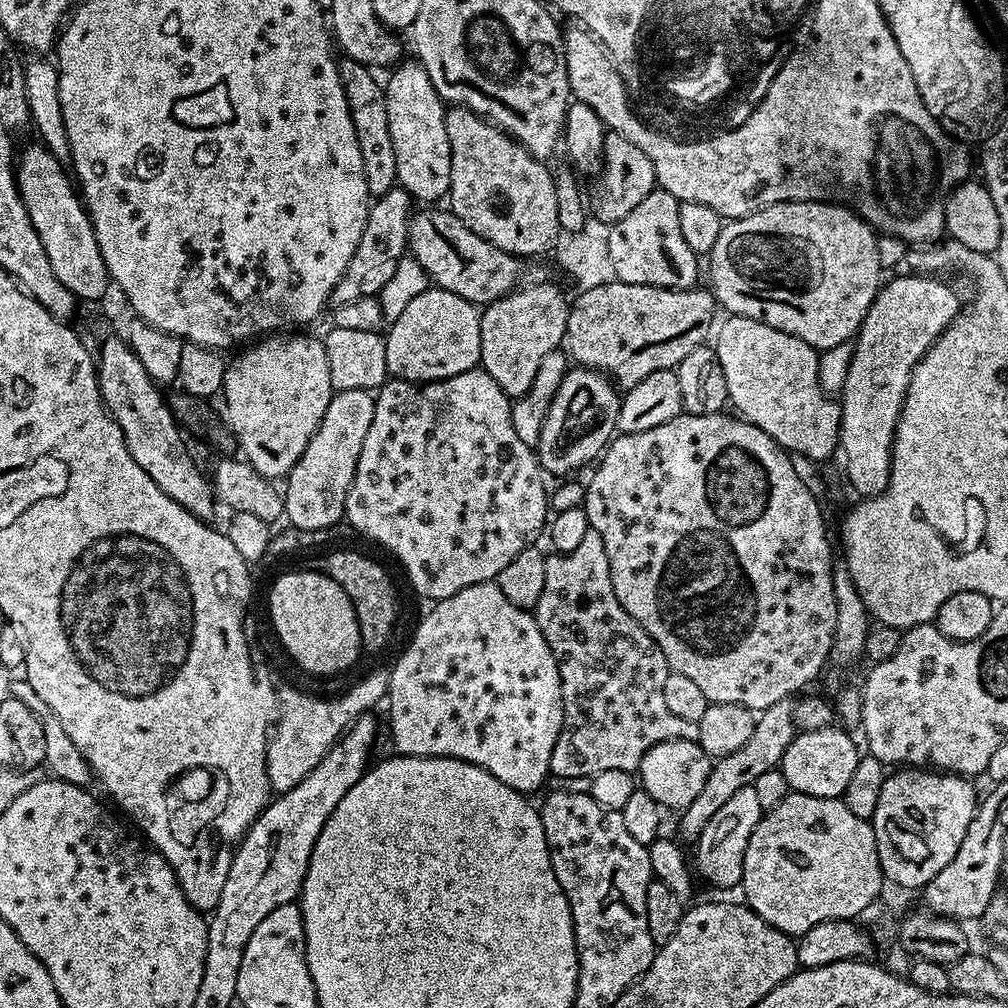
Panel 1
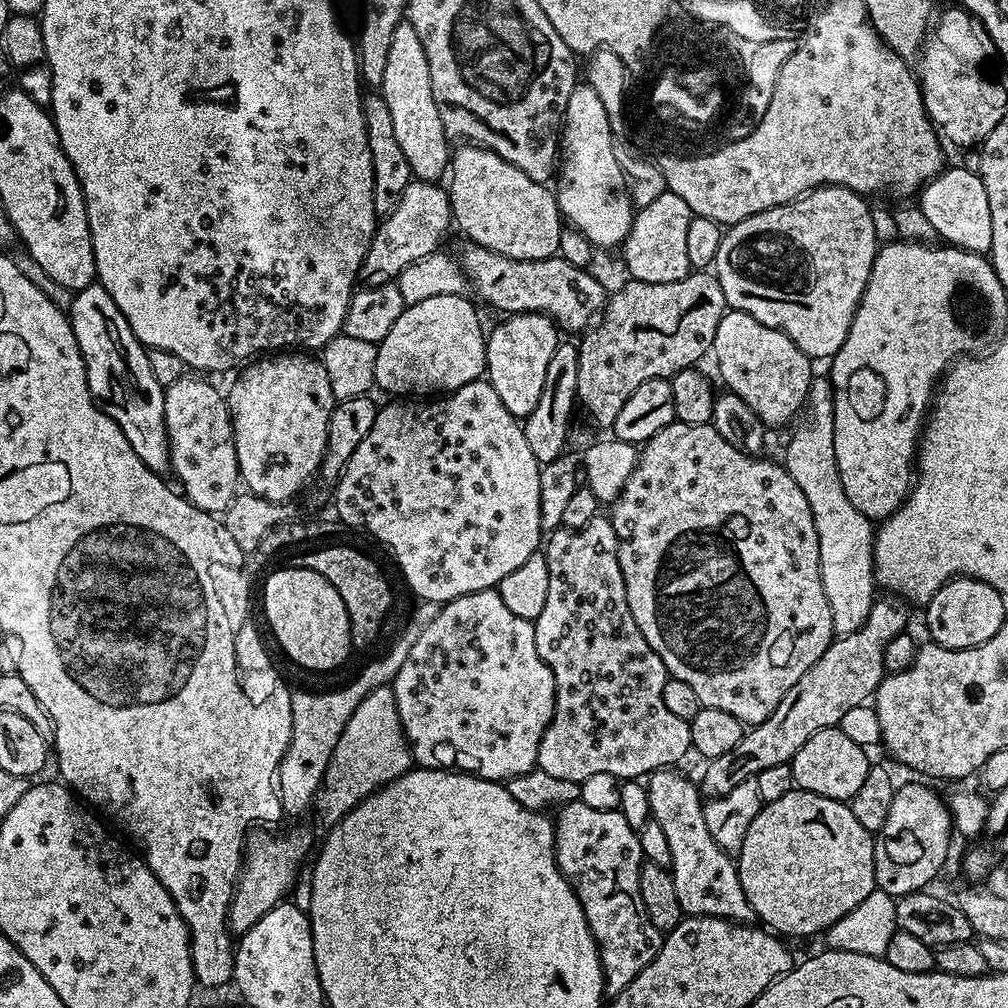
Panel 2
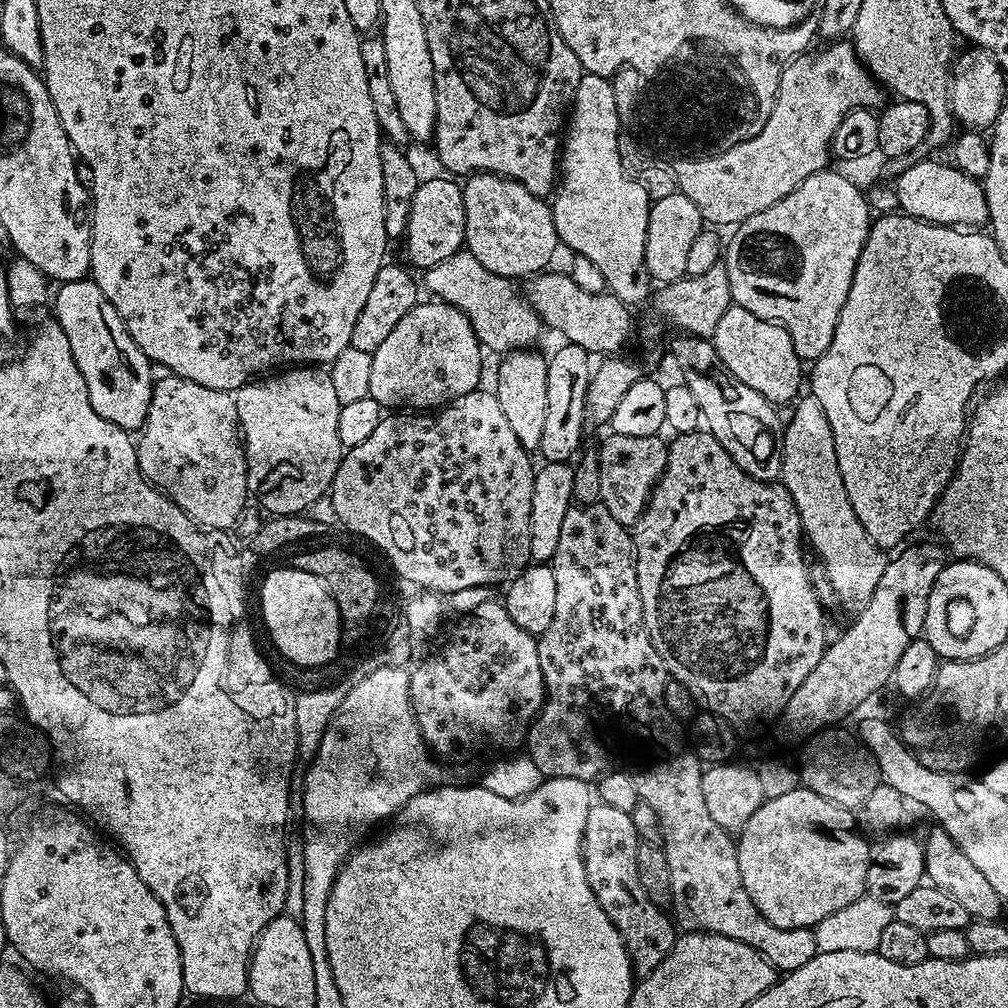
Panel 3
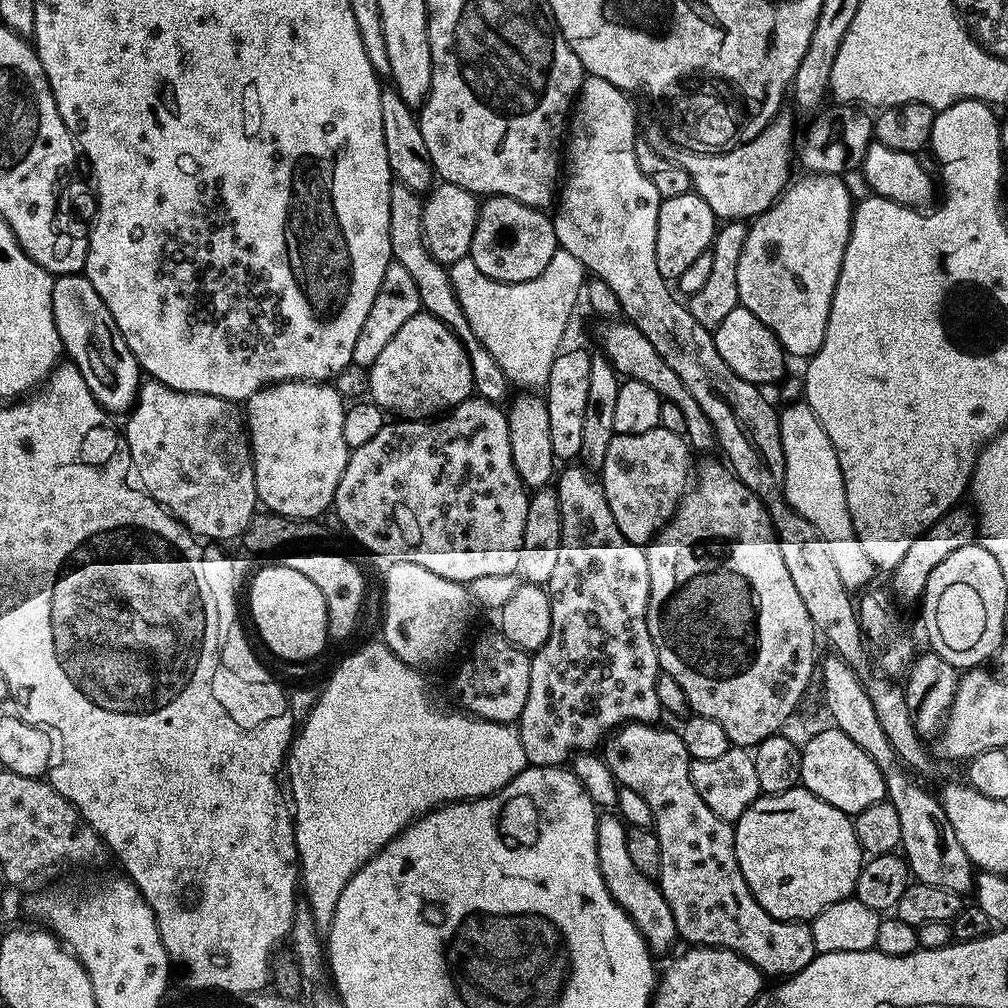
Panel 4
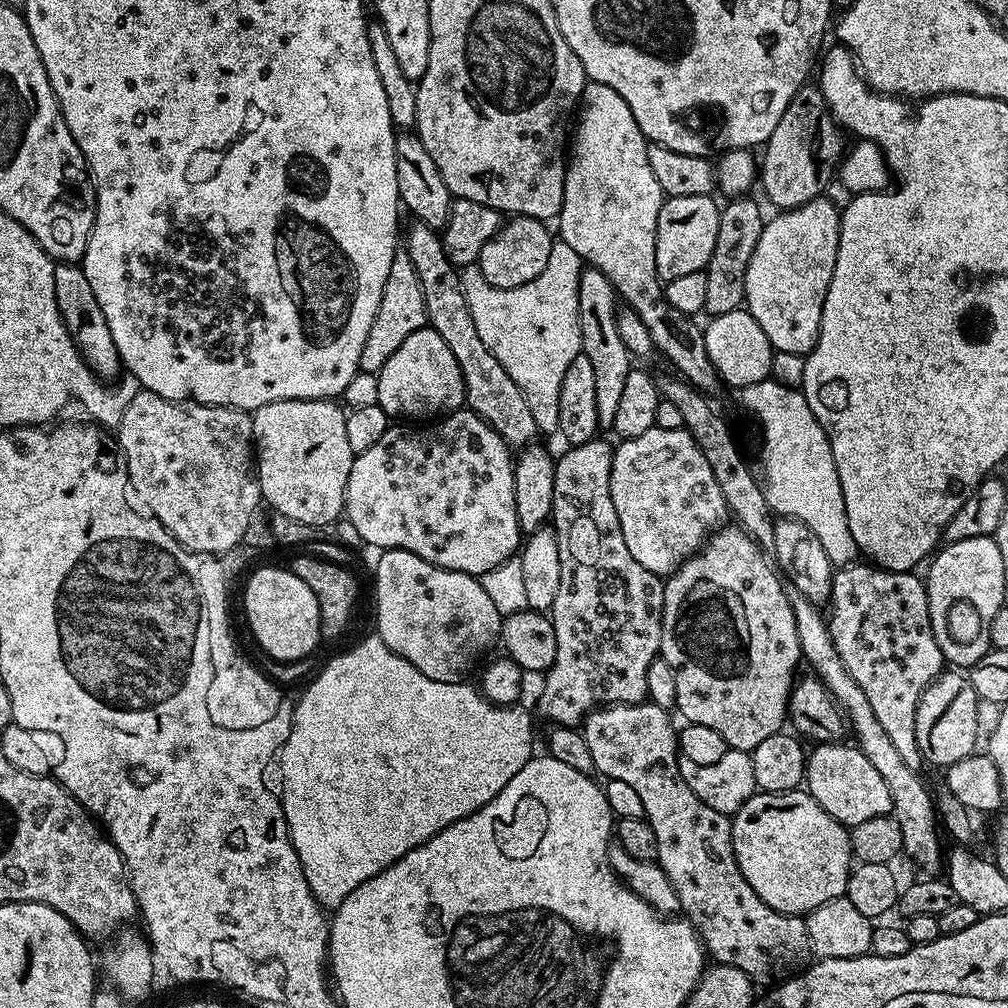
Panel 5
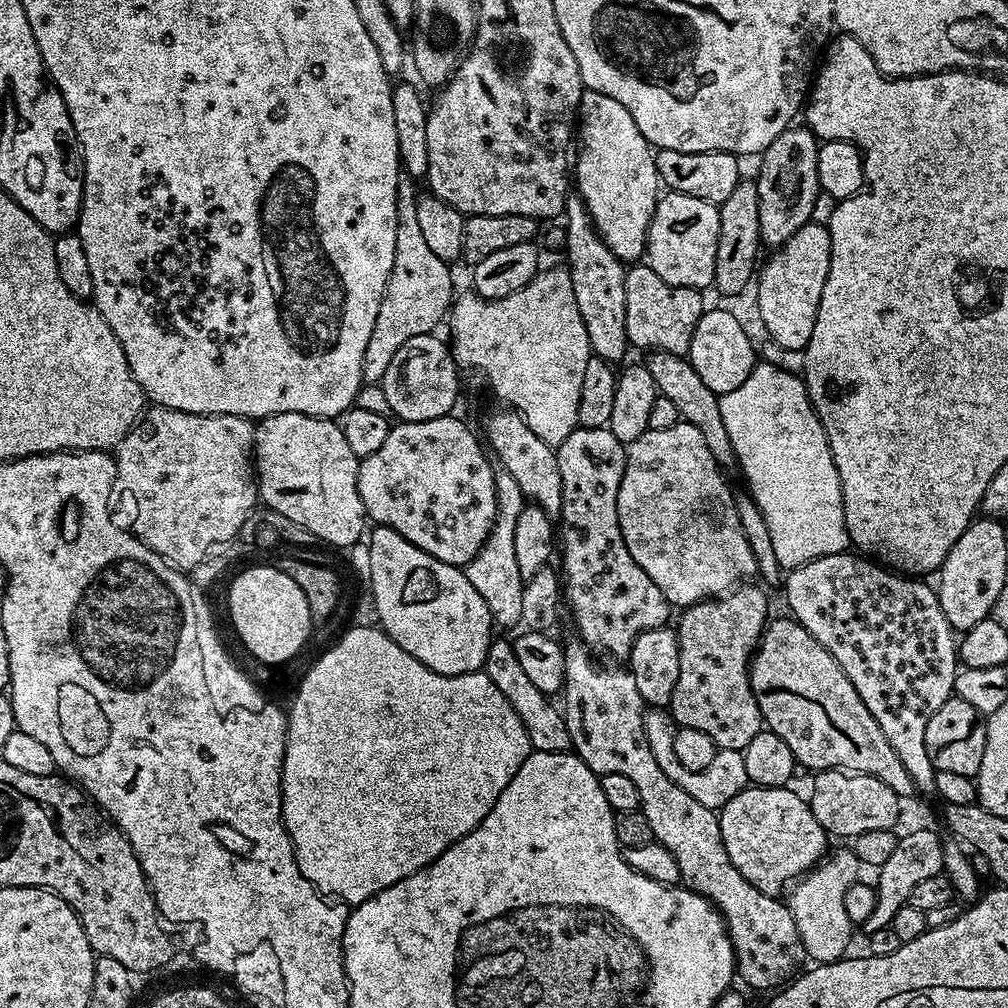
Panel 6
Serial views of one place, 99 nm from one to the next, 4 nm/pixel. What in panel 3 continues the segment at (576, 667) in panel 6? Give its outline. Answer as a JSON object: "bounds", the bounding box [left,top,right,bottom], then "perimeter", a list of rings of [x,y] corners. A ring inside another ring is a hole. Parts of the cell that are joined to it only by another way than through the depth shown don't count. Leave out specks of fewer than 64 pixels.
{"bounds":[631,754,817,974],"perimeter":[[[694,754],[688,756],[672,756],[669,760],[656,760],[645,768],[631,773],[639,803],[651,806],[654,814],[658,814],[662,847],[666,854],[666,862],[670,862],[670,890],[672,891],[671,911],[674,920],[684,932],[709,932],[722,934],[726,938],[734,938],[738,942],[746,942],[777,973],[787,974],[806,966],[810,958],[817,954],[814,934],[811,928],[779,928],[774,926],[754,906],[750,894],[746,894],[746,886],[742,886],[742,874],[738,870],[738,854],[733,833],[722,830],[714,818],[710,818],[710,810],[706,810],[706,801],[702,798],[702,761]]]}

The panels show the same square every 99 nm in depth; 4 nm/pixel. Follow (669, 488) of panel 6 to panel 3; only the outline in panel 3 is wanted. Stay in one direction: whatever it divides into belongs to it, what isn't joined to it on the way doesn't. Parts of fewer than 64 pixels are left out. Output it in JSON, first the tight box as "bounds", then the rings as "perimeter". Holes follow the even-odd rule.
{"bounds":[599,434,668,526],"perimeter":[[[608,434],[604,445],[599,445],[600,477],[602,490],[599,503],[603,504],[618,522],[625,526],[635,525],[636,520],[644,513],[644,507],[652,496],[652,490],[660,481],[668,461],[668,444],[660,441],[659,435],[630,438]]]}

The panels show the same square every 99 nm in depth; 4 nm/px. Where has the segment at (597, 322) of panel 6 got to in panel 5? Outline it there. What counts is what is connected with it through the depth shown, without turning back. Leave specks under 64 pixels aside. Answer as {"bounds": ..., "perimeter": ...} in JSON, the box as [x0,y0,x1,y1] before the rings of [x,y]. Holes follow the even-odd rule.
{"bounds":[578,267,634,429],"perimeter":[[[585,267],[578,282],[578,326],[580,327],[580,350],[590,358],[594,366],[594,394],[598,398],[598,422],[601,429],[612,428],[614,414],[618,414],[618,402],[626,383],[626,374],[634,371],[634,357],[629,352],[622,334],[618,334],[616,309],[618,297],[610,278],[597,268]]]}

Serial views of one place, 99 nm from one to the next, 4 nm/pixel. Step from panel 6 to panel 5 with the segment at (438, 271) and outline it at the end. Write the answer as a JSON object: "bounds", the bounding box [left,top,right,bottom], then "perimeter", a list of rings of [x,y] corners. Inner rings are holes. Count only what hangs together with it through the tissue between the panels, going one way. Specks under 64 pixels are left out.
{"bounds":[360,251,428,374],"perimeter":[[[397,251],[394,262],[390,262],[390,274],[386,274],[386,286],[382,286],[382,302],[378,302],[378,314],[374,314],[374,326],[370,326],[370,334],[366,334],[366,346],[362,346],[360,372],[378,374],[382,366],[386,366],[386,358],[414,334],[414,330],[425,327],[428,323],[426,298],[422,294],[422,282],[418,278],[418,270],[414,270],[414,262],[410,262],[407,251]]]}

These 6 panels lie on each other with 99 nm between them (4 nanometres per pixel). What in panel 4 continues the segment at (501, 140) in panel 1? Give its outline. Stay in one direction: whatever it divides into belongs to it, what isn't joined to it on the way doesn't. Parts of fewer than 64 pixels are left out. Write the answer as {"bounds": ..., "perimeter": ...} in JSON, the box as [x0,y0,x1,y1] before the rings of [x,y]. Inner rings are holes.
{"bounds":[470,196,557,284],"perimeter":[[[489,196],[480,205],[478,214],[478,226],[474,226],[474,242],[470,258],[474,266],[486,278],[494,278],[503,284],[513,284],[514,282],[530,282],[550,266],[550,258],[554,258],[557,250],[556,231],[552,225],[552,216],[547,211],[539,208],[531,208],[514,198],[505,196]]]}

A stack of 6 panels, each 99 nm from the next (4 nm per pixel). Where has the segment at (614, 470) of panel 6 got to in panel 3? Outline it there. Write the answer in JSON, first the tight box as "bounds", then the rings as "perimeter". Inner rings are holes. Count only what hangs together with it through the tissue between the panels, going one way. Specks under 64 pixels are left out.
{"bounds":[526,504,681,781],"perimeter":[[[582,504],[571,506],[566,510],[563,519],[562,530],[559,533],[558,548],[550,561],[554,570],[555,601],[554,618],[550,621],[550,626],[538,638],[538,662],[542,666],[544,675],[544,705],[536,713],[536,719],[531,721],[526,733],[526,755],[532,759],[534,766],[538,766],[541,777],[544,778],[578,778],[579,780],[595,781],[601,774],[609,771],[612,755],[619,750],[623,744],[628,744],[632,736],[636,740],[649,740],[652,744],[672,744],[680,736],[681,725],[675,716],[666,710],[664,701],[664,691],[666,682],[670,679],[666,666],[654,650],[654,642],[650,642],[650,634],[644,625],[644,615],[642,614],[642,598],[638,594],[638,574],[636,573],[636,557],[632,547],[632,537],[629,529],[610,514],[603,504]]]}

